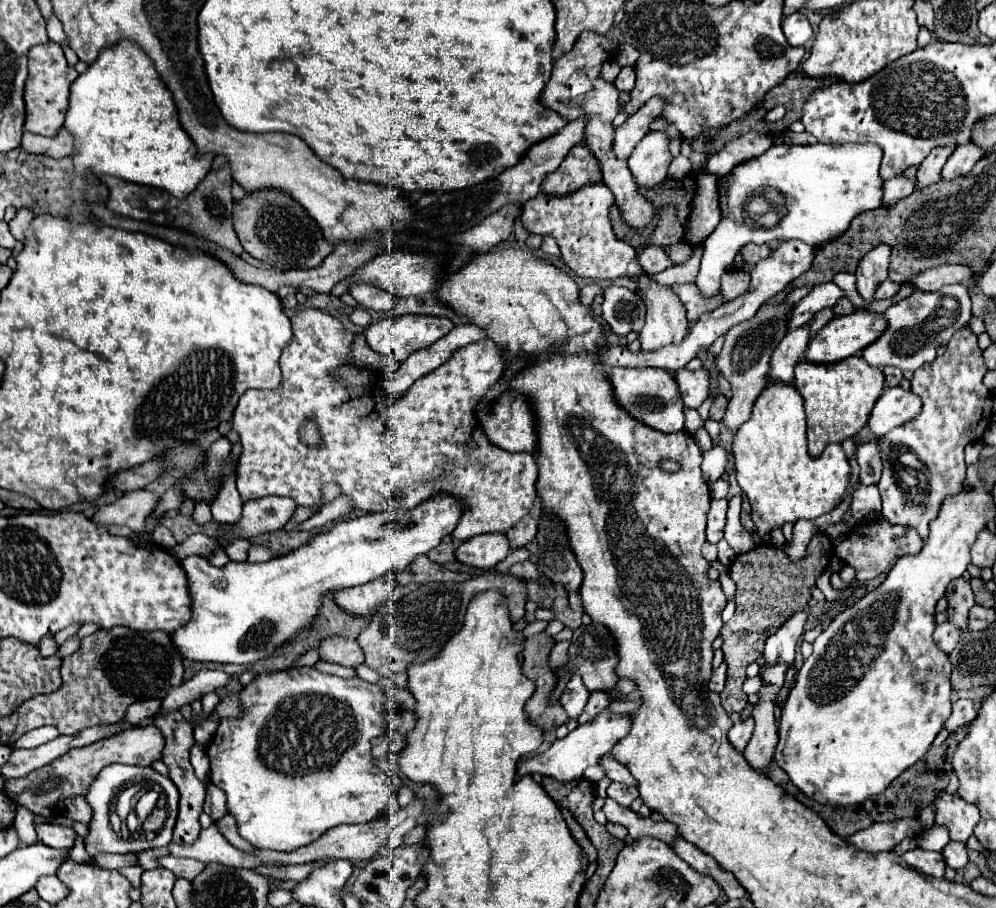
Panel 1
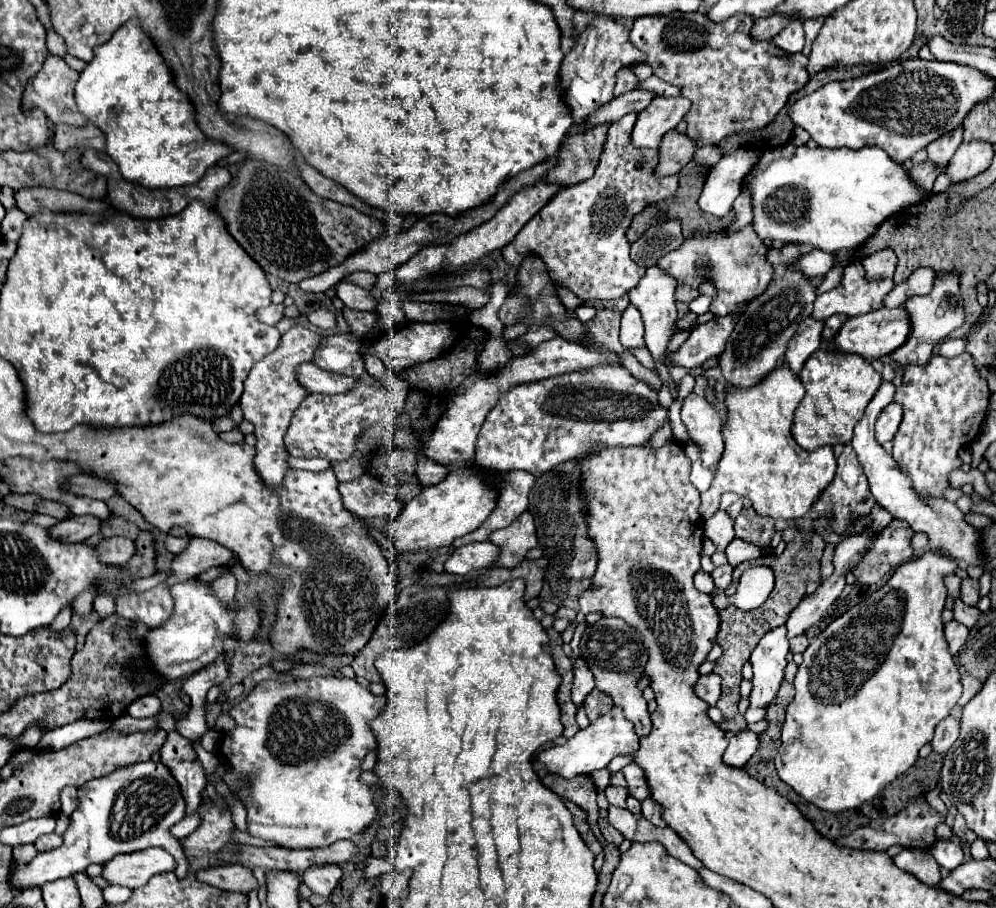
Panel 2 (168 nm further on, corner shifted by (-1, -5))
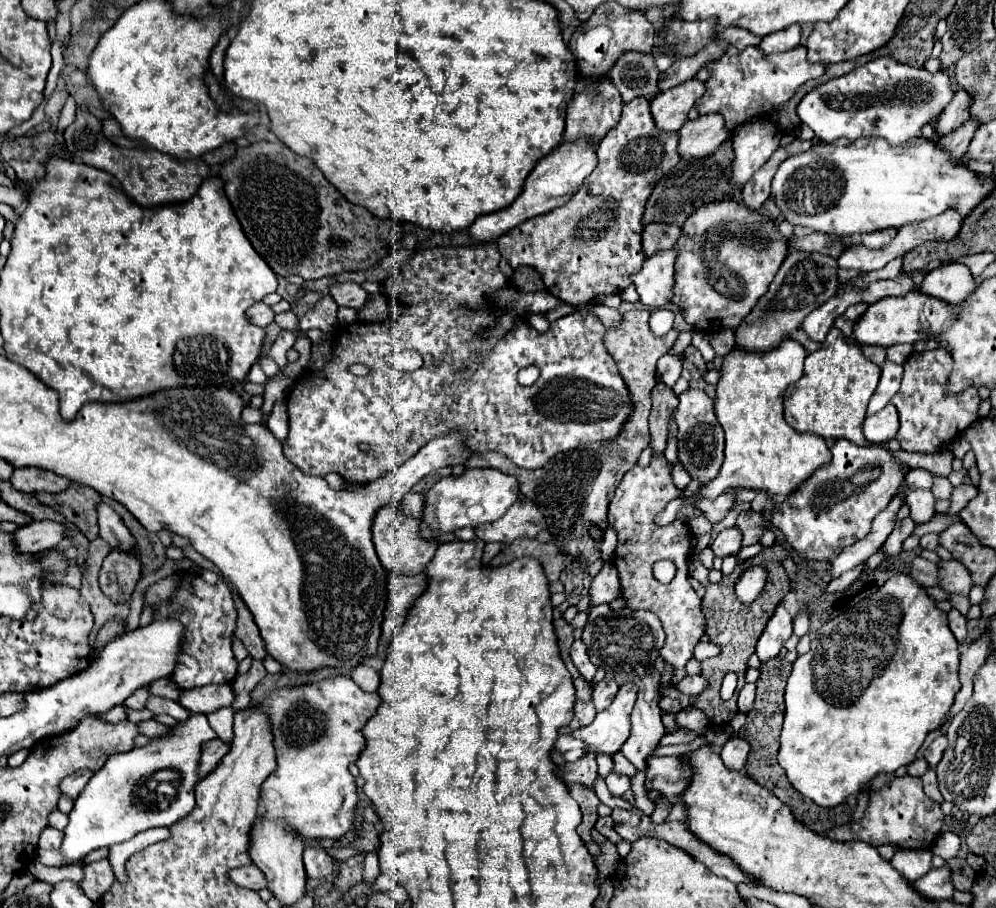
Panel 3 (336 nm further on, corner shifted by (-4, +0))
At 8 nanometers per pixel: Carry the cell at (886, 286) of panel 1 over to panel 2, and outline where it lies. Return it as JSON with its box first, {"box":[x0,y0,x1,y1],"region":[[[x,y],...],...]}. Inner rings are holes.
{"box":[812,263,894,319],"region":[[[852,263],[844,269],[838,287],[818,295],[812,317],[828,319],[836,313],[856,317],[876,311],[882,307],[882,299],[892,287],[894,283],[890,277],[868,279],[864,267],[860,263]]]}

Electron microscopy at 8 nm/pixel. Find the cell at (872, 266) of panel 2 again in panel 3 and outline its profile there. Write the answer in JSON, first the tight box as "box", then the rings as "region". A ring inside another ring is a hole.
{"box":[863,228,897,250],"region":[[[887,228],[887,230],[873,232],[873,234],[865,234],[863,236],[863,246],[871,248],[871,250],[879,250],[879,248],[887,246],[895,238],[895,234],[897,234],[895,228]]]}

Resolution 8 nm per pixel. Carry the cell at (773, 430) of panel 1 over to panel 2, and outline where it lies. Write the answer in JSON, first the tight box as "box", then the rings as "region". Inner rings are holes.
{"box":[700,363,836,521],"region":[[[786,363],[772,369],[754,387],[730,387],[726,391],[726,423],[722,429],[726,449],[710,489],[700,495],[700,517],[704,521],[716,513],[714,501],[720,501],[724,491],[750,499],[756,513],[772,519],[798,519],[810,511],[818,495],[834,479],[836,457],[832,447],[808,453],[792,439],[790,425],[802,397],[804,385]]]}

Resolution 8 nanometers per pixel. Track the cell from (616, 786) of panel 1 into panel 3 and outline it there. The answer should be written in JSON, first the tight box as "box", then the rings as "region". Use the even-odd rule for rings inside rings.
{"box":[605,772,631,796],"region":[[[611,772],[607,778],[605,778],[605,784],[609,788],[609,792],[613,796],[623,796],[631,786],[629,786],[629,778],[623,776],[623,774],[617,774],[617,772]]]}

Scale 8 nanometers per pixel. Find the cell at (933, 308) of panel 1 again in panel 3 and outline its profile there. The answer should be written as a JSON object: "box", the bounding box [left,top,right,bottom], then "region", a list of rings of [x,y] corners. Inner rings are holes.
{"box":[919,262,977,304],"region":[[[957,262],[943,264],[927,272],[927,276],[919,286],[919,292],[939,298],[947,304],[959,304],[975,290],[977,284],[971,276],[971,270],[965,264],[957,264]]]}

